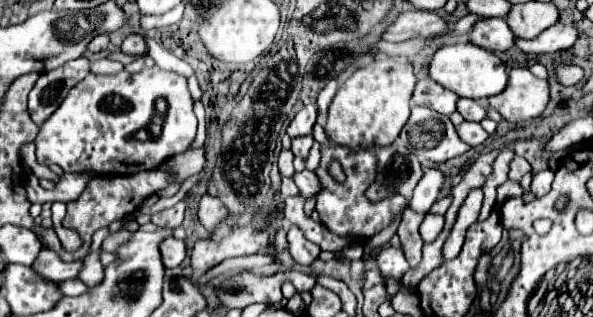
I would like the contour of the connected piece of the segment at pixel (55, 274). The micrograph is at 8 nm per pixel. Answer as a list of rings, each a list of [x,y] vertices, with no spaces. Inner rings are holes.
[[[44,246],[38,254],[38,258],[32,264],[32,270],[36,270],[38,276],[46,278],[46,280],[54,280],[54,282],[62,282],[68,278],[76,278],[78,270],[80,270],[82,262],[62,262],[58,254],[54,254],[54,250],[50,250],[48,246]]]

